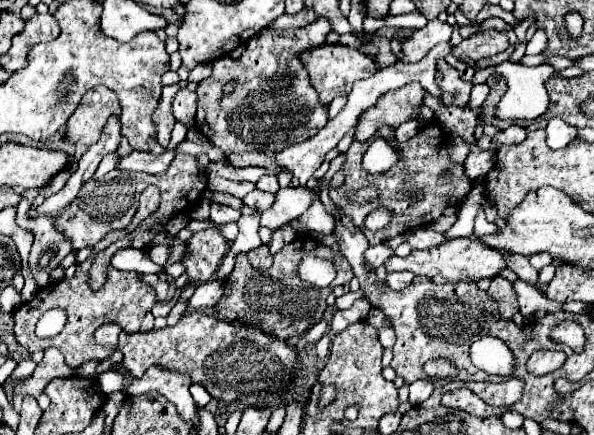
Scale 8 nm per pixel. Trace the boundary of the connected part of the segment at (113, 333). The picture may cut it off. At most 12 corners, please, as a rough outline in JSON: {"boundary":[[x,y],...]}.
{"boundary":[[105,324],[95,332],[95,342],[117,344],[121,326]]}

